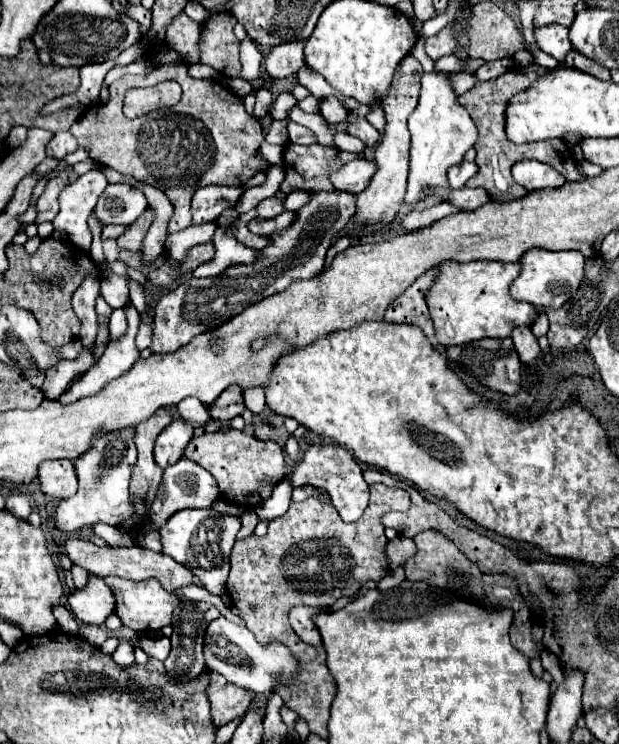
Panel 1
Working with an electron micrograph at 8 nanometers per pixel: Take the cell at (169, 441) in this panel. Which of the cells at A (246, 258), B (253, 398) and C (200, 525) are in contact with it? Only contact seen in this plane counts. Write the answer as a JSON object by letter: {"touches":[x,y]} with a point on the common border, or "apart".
{"A":"apart","B":"apart","C":"apart"}

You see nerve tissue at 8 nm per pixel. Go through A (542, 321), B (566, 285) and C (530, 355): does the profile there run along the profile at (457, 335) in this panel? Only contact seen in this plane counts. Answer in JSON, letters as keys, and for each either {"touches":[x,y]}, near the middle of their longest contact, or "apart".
{"A":{"touches":[536,318]},"B":{"touches":[517,298]},"C":{"touches":[518,326]}}

